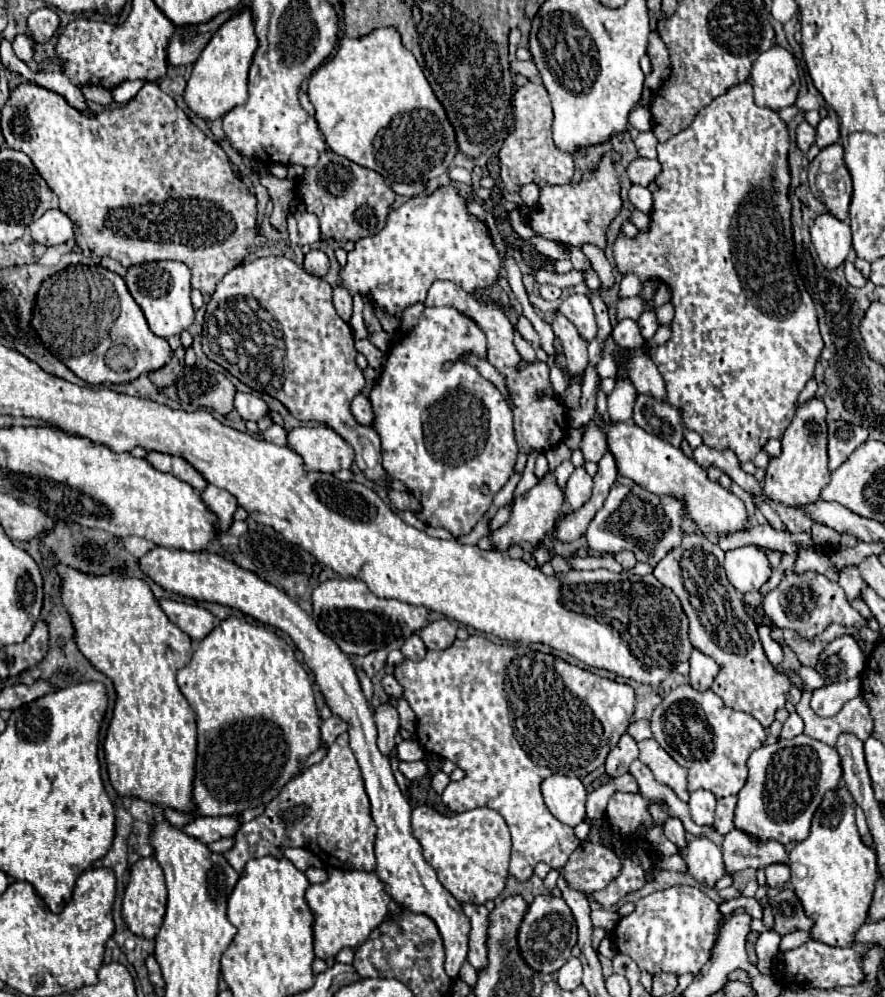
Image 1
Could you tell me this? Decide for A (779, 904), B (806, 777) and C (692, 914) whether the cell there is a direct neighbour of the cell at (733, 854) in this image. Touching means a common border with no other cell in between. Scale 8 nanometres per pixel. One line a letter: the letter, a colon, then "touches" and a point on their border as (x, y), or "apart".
A: apart
B: touches (758, 840)
C: apart

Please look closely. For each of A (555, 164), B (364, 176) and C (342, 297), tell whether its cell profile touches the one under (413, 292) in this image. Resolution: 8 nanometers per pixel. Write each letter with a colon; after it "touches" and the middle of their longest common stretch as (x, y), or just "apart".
A: apart
B: touches (378, 232)
C: touches (347, 289)

